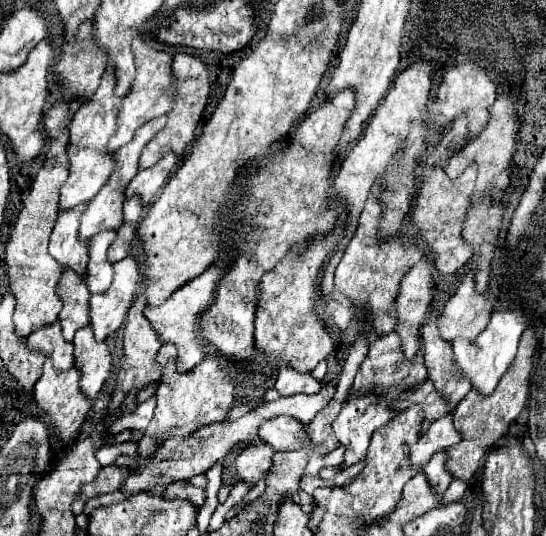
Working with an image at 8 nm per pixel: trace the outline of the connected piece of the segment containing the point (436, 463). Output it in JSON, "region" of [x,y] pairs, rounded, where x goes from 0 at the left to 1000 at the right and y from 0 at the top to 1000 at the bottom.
{"region":[[[802,841],[780,868],[777,882],[784,886],[784,897],[795,905],[795,912],[802,920],[813,920],[821,912],[821,905],[828,901],[828,882],[817,871],[817,841]]]}

